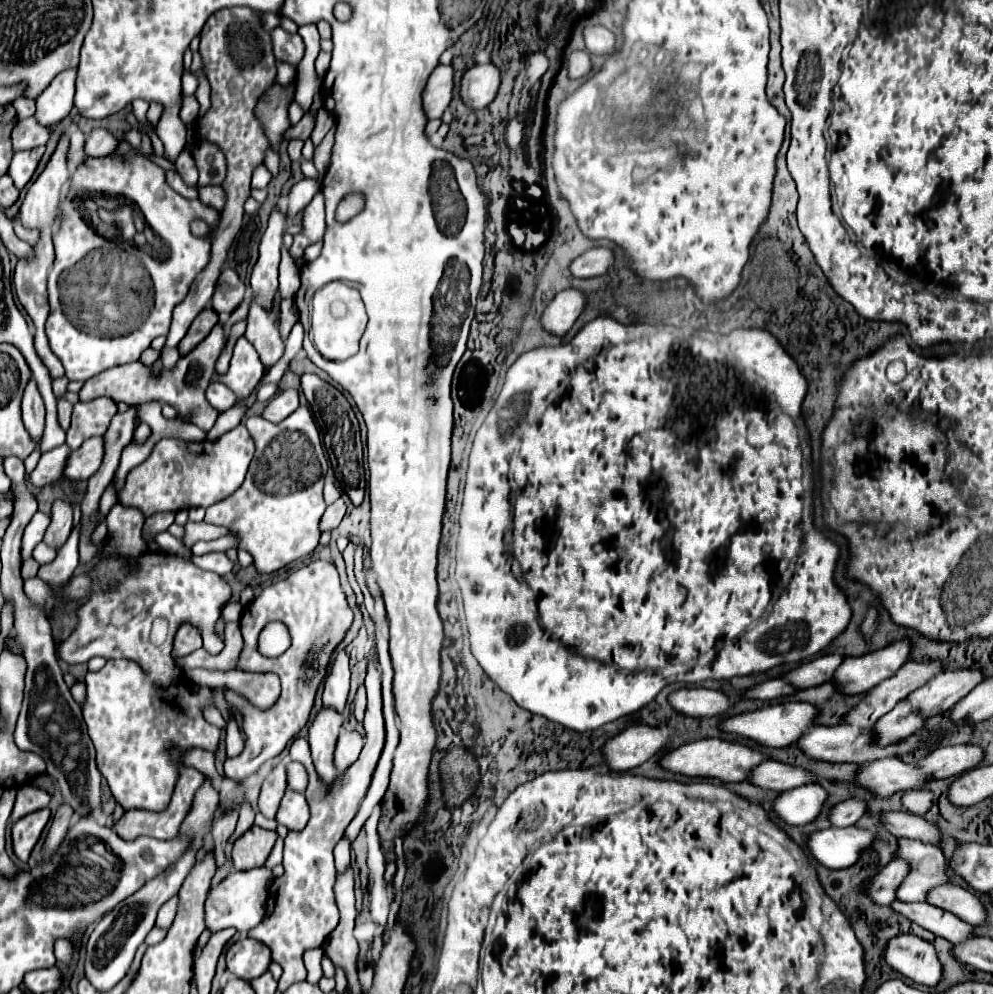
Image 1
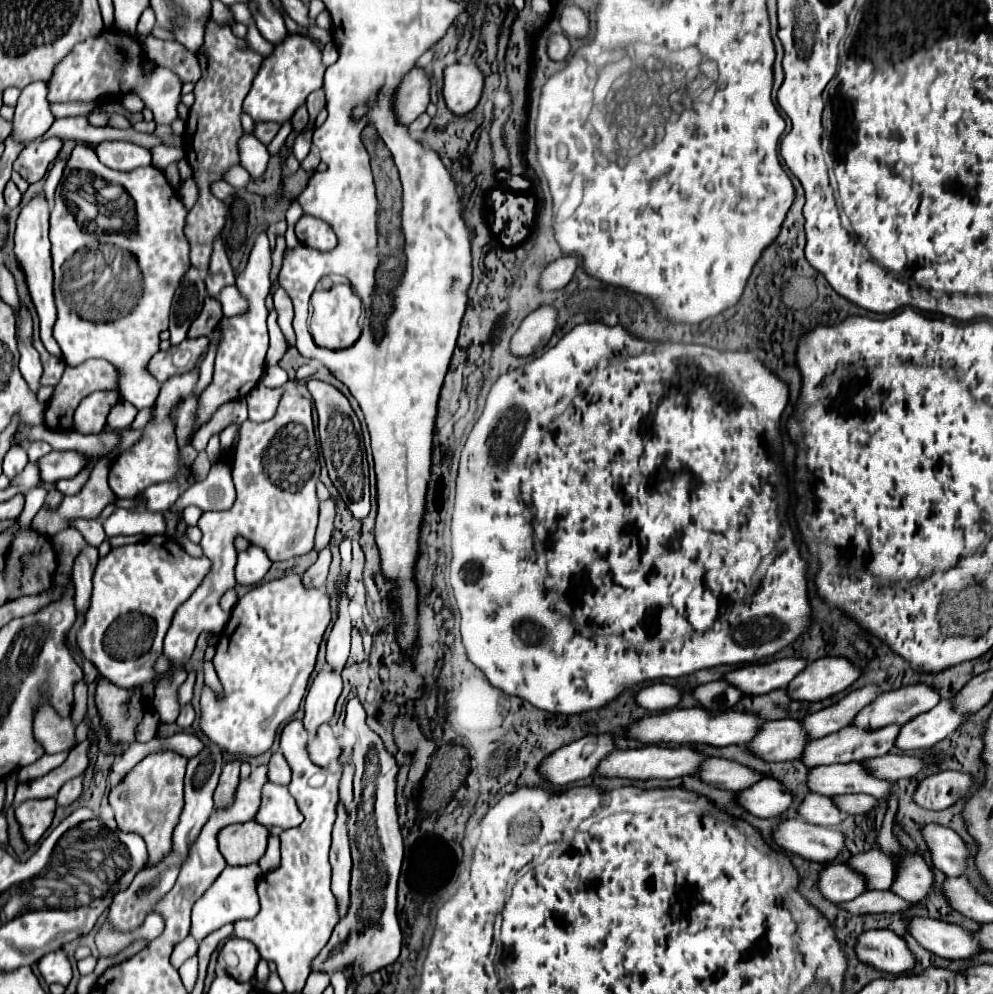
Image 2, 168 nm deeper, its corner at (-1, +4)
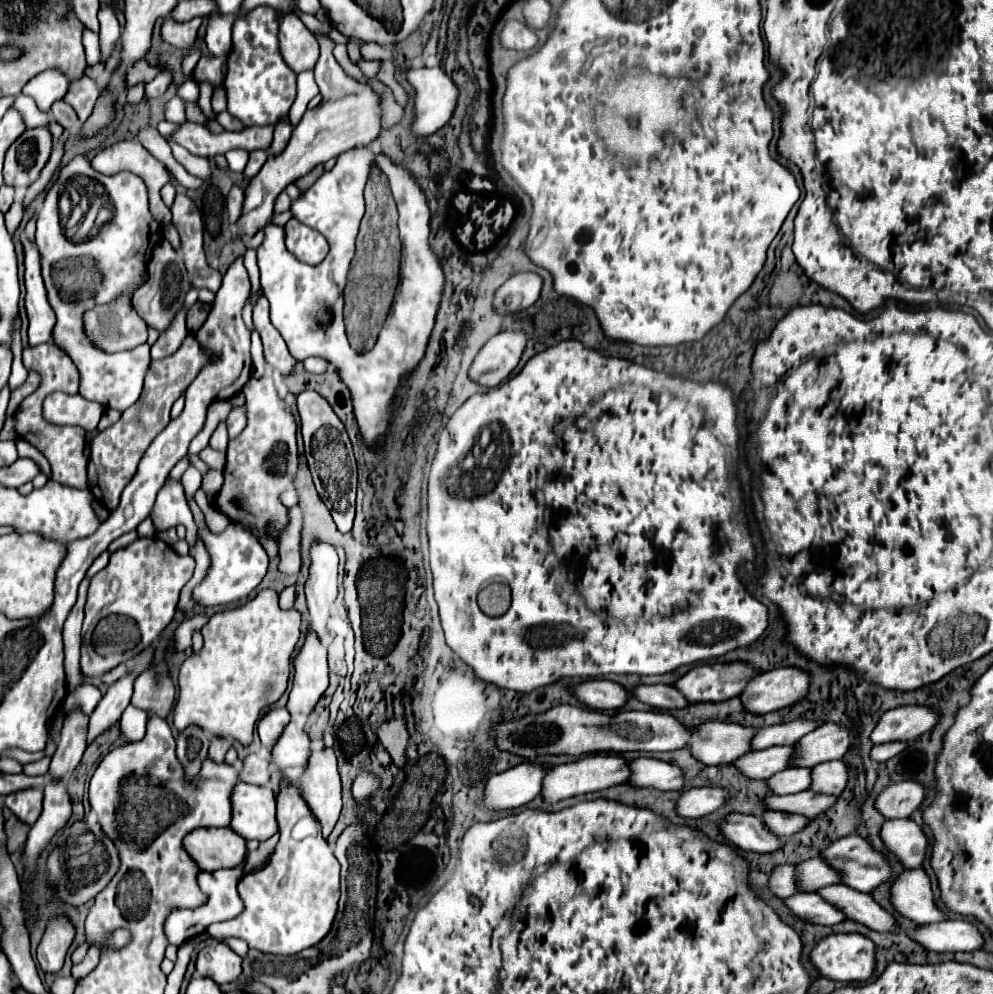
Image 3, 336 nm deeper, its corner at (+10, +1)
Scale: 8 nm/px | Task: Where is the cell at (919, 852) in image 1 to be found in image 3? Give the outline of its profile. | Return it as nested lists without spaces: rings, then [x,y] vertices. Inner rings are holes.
[[[811,858],[795,864],[795,876],[797,876],[797,886],[803,888],[805,892],[815,892],[827,884],[839,884],[839,874],[833,872],[833,868],[827,868],[821,858]]]

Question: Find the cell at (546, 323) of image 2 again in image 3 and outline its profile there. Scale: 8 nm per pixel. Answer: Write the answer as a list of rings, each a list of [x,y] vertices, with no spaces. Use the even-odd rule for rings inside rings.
[[[499,332],[475,356],[469,368],[469,378],[479,386],[495,388],[517,366],[525,344],[525,332]]]

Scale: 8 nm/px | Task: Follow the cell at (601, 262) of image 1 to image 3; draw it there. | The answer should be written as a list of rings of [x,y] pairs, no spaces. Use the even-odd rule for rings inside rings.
[[[533,272],[513,274],[505,284],[501,284],[493,296],[493,310],[499,314],[513,314],[529,308],[541,292],[543,280]]]

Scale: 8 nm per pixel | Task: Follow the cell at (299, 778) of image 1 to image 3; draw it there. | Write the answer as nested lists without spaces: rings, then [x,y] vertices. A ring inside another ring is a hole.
[[[249,754],[239,770],[239,780],[247,784],[257,784],[257,786],[267,786],[269,784],[269,764],[267,758],[261,754]]]

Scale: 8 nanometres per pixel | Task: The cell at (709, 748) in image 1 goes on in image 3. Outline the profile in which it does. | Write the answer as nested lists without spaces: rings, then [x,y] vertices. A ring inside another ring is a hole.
[[[585,756],[585,758],[569,762],[569,764],[553,766],[543,778],[539,798],[543,802],[559,802],[559,800],[565,800],[571,796],[597,792],[597,790],[605,790],[615,784],[623,784],[623,782],[627,782],[627,778],[629,778],[627,760],[623,760],[619,756]]]

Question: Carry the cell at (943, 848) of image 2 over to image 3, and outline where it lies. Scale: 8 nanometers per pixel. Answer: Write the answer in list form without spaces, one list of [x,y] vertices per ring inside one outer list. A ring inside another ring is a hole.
[[[885,820],[879,838],[905,868],[919,868],[925,858],[927,838],[913,820]]]

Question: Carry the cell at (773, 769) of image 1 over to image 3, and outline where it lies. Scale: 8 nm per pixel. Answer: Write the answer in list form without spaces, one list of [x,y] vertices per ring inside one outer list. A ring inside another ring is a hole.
[[[633,758],[629,760],[633,788],[653,788],[653,790],[681,790],[683,772],[667,762],[655,758]]]

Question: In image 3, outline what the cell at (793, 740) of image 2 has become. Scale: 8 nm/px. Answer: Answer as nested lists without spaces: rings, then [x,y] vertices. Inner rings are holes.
[[[705,722],[691,728],[689,750],[695,760],[703,764],[731,764],[735,758],[747,754],[747,744],[755,734],[753,728],[727,722]]]

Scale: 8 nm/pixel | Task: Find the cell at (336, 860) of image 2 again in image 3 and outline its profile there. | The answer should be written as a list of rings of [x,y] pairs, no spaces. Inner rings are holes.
[[[333,748],[311,752],[303,774],[295,780],[295,786],[313,816],[321,822],[323,836],[327,838],[341,814],[341,780]]]

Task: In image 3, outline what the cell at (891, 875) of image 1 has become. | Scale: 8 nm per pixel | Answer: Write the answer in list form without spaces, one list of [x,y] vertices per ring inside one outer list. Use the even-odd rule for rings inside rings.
[[[785,864],[785,866],[775,866],[775,868],[771,870],[769,880],[767,880],[767,888],[769,888],[775,896],[779,896],[779,898],[787,898],[787,896],[799,892],[797,886],[795,886],[795,882],[797,882],[797,880],[795,880],[795,868],[793,868],[793,866],[789,866],[789,864]]]

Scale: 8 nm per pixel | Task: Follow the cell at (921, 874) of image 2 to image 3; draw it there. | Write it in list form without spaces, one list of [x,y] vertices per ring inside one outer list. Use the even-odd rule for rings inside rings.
[[[843,836],[843,838],[837,838],[835,842],[831,842],[827,848],[821,850],[819,854],[835,872],[839,872],[841,876],[841,882],[859,890],[859,892],[871,892],[875,890],[881,882],[889,882],[893,880],[893,874],[891,874],[891,866],[889,862],[885,860],[885,856],[881,852],[875,852],[871,848],[871,844],[859,836]]]

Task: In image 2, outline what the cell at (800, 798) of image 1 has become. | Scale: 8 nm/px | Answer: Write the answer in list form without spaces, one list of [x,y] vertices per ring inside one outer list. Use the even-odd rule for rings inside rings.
[[[766,777],[766,781],[758,781],[754,789],[738,793],[738,803],[756,817],[780,817],[792,807],[794,793],[784,783]]]

